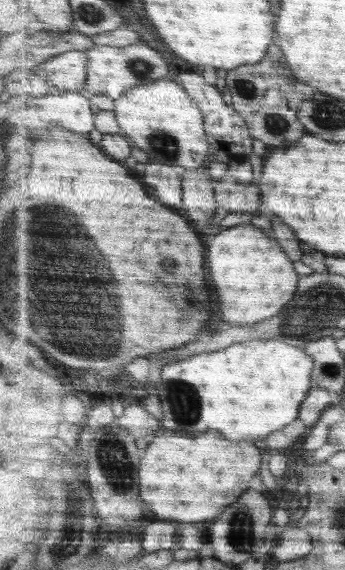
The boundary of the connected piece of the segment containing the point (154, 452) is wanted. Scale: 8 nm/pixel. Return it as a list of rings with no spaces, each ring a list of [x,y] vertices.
[[[164,428],[147,446],[149,450],[141,464],[141,496],[161,520],[203,522],[221,516],[229,504],[251,488],[251,480],[263,464],[263,454],[255,444],[227,440],[221,432],[189,436]]]

